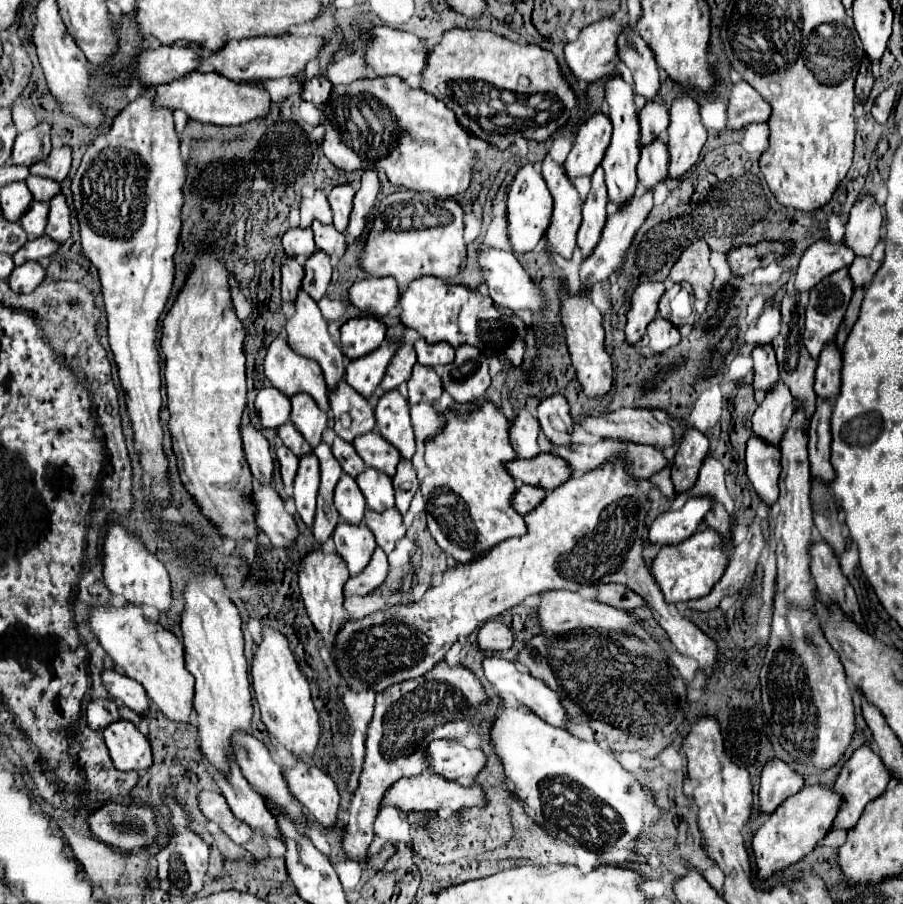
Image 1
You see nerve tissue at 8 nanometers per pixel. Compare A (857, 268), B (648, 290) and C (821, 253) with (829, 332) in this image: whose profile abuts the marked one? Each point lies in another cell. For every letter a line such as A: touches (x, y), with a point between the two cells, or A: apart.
A: touches (850, 279)
B: apart
C: touches (826, 277)

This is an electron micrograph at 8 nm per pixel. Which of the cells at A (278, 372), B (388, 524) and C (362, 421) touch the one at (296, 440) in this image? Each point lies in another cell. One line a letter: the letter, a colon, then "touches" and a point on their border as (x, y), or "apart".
A: apart
B: apart
C: apart

